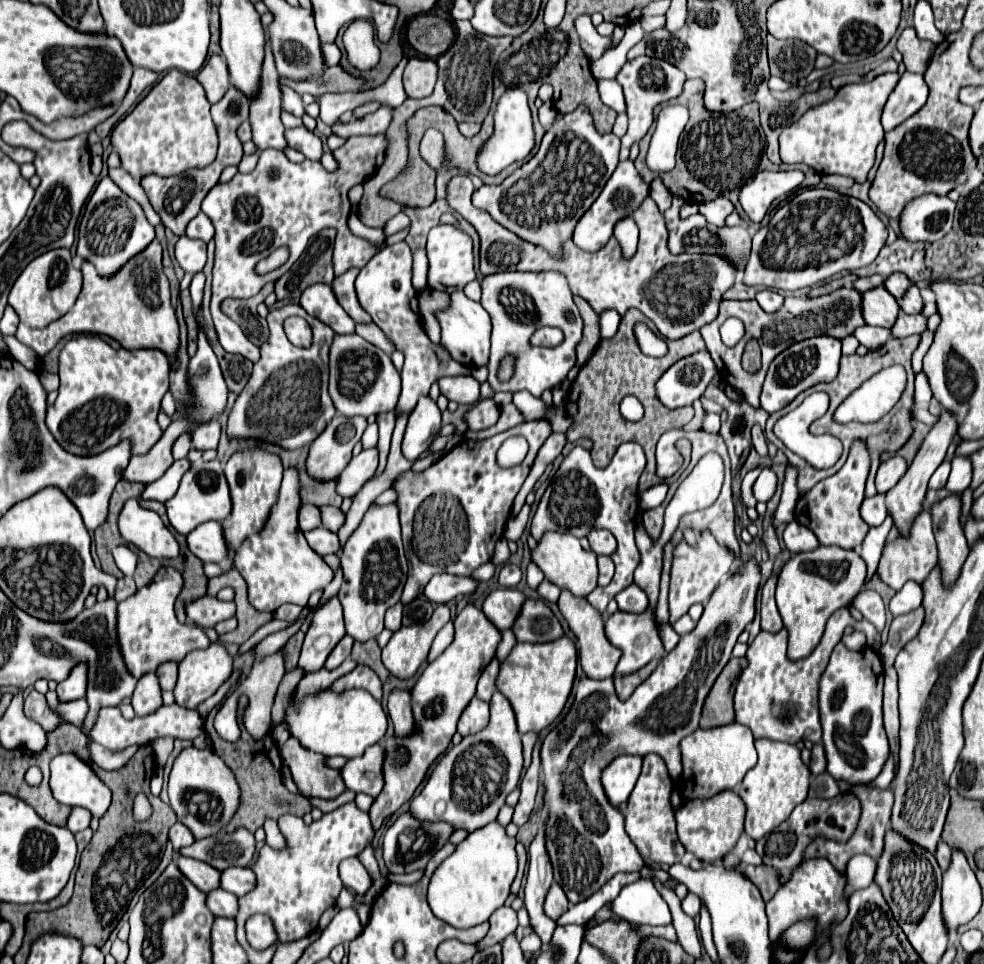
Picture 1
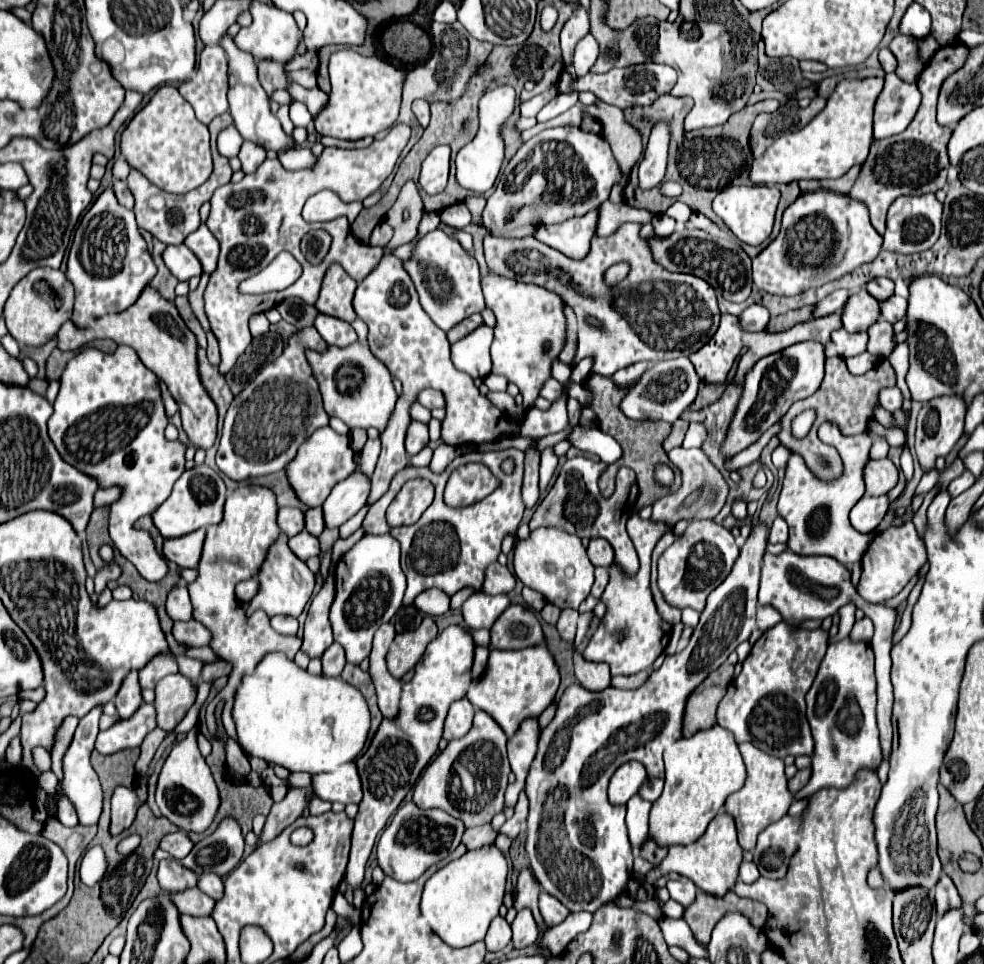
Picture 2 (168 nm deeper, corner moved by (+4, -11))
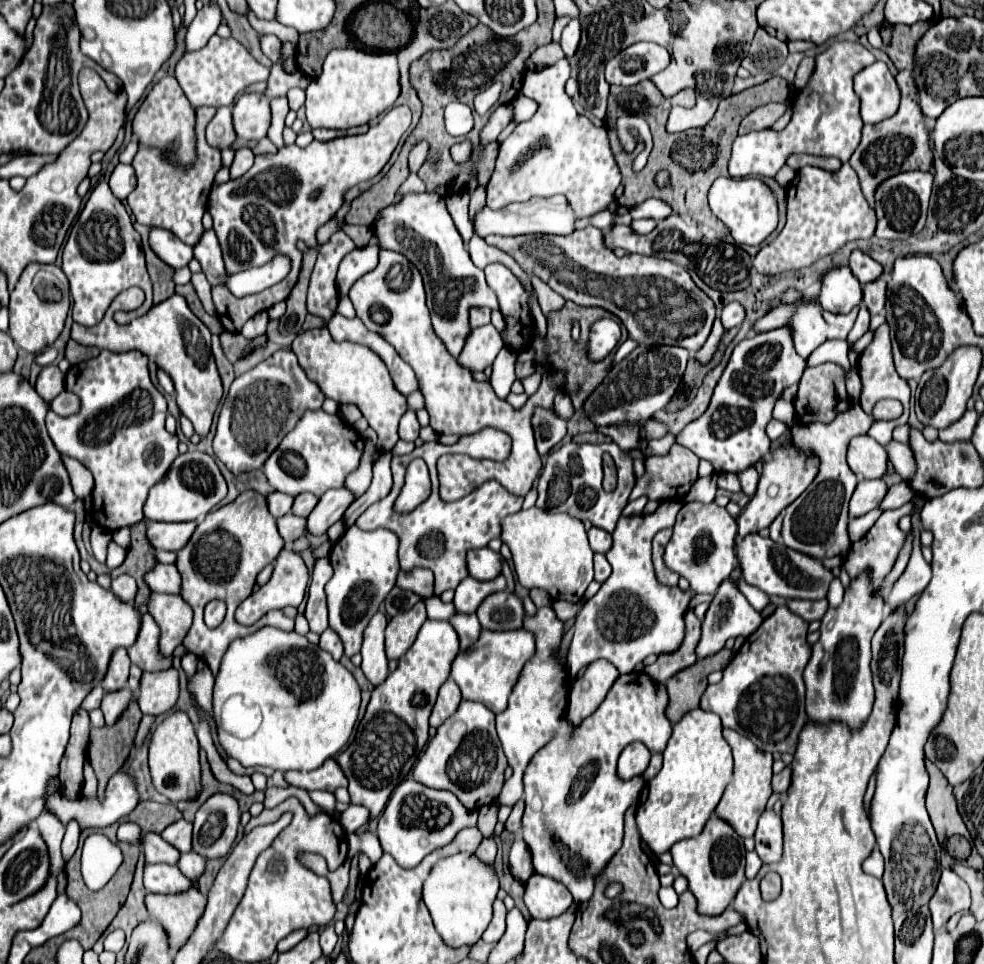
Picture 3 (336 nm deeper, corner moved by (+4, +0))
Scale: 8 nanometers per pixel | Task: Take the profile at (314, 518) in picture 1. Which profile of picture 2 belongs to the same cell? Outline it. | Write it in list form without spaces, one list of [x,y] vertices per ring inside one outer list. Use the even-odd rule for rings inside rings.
[[[283,507],[277,513],[277,525],[281,529],[281,533],[285,533],[287,537],[297,535],[299,531],[303,531],[303,511],[293,509],[293,507]]]

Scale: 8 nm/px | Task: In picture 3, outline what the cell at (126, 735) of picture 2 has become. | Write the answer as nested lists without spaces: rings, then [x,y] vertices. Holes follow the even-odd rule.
[[[123,688],[119,692],[107,692],[103,696],[101,710],[105,714],[105,726],[113,726],[123,716],[123,712],[129,708],[131,698],[133,698],[133,694],[129,688]]]

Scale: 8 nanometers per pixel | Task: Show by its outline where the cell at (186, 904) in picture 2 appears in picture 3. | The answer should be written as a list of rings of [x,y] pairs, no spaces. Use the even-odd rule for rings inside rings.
[[[147,864],[143,882],[145,888],[153,894],[177,894],[195,888],[193,880],[183,876],[183,872],[177,866],[169,864]]]

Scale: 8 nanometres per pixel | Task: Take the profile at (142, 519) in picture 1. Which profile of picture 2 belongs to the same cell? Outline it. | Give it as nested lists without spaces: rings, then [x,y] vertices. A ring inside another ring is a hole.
[[[85,347],[77,357],[73,357],[67,365],[67,369],[61,375],[61,389],[53,403],[55,413],[49,419],[49,437],[55,443],[59,455],[69,463],[75,465],[79,471],[93,477],[101,489],[107,487],[119,487],[121,497],[111,503],[109,507],[109,535],[117,547],[117,551],[127,557],[137,571],[147,581],[159,581],[167,575],[167,563],[157,553],[153,539],[147,531],[133,529],[133,523],[143,517],[151,515],[169,495],[175,485],[175,481],[185,471],[185,451],[187,445],[177,441],[167,441],[163,431],[169,423],[165,415],[165,407],[161,401],[159,381],[155,373],[151,373],[147,367],[143,367],[139,355],[131,347],[117,347],[113,355],[105,355],[97,349]]]

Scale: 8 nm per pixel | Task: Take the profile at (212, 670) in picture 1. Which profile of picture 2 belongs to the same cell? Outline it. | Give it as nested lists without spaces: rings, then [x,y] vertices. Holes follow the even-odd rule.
[[[181,673],[167,675],[155,685],[157,727],[173,731],[195,703],[195,689]]]

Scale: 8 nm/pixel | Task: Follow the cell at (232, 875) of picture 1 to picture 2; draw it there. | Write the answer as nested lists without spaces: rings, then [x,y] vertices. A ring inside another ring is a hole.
[[[203,873],[203,875],[199,875],[197,887],[199,887],[203,893],[207,893],[209,897],[213,897],[215,901],[219,901],[219,899],[223,897],[223,881],[221,881],[221,877],[215,875],[215,873]]]

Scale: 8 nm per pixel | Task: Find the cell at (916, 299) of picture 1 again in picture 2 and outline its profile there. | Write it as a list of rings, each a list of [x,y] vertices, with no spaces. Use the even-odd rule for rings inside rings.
[[[891,295],[891,299],[881,301],[881,317],[889,323],[897,323],[903,319],[905,309],[907,309],[907,299],[899,297],[899,295]]]

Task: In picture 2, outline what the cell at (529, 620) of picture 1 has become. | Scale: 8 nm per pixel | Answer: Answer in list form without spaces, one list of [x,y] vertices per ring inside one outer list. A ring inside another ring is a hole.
[[[509,605],[491,627],[493,649],[525,649],[543,643],[543,631],[531,609]]]

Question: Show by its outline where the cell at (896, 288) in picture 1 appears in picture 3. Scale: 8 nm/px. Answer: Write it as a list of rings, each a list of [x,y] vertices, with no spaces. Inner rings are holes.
[[[855,250],[851,254],[851,262],[849,262],[851,272],[857,276],[857,280],[861,284],[869,284],[873,280],[877,280],[883,274],[883,266],[879,262],[875,262],[873,258],[869,258],[867,254]]]

